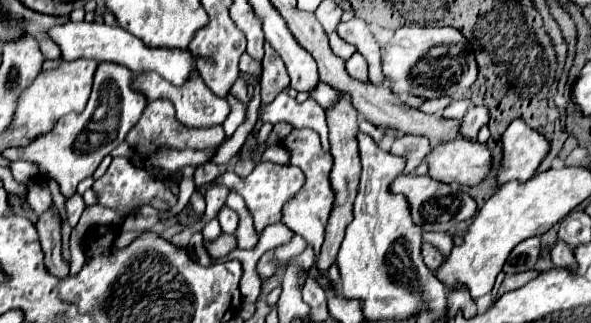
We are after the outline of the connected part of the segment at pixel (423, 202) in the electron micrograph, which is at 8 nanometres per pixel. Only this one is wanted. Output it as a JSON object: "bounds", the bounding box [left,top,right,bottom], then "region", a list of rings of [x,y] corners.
{"bounds":[390,175,476,231],"region":[[[400,175],[392,181],[390,185],[392,193],[400,193],[406,197],[410,213],[412,213],[412,221],[416,225],[422,227],[422,231],[450,231],[456,227],[456,223],[466,221],[470,217],[474,217],[476,213],[476,203],[470,195],[462,193],[460,189],[452,187],[452,185],[444,185],[440,181],[432,181],[428,175]]]}

